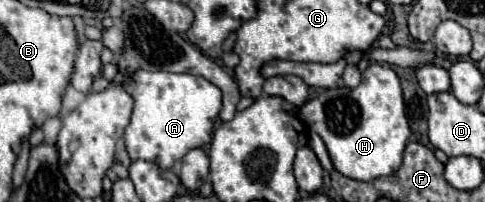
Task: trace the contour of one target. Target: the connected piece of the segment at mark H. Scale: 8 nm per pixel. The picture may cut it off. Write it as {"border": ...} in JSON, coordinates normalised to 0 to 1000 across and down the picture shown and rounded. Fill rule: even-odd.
{"border":[[[763,312],[734,441],[672,441],[660,480],[639,490],[614,569],[664,678],[697,856],[734,896],[767,896],[825,837],[845,619],[833,550],[825,391],[804,322]]]}

